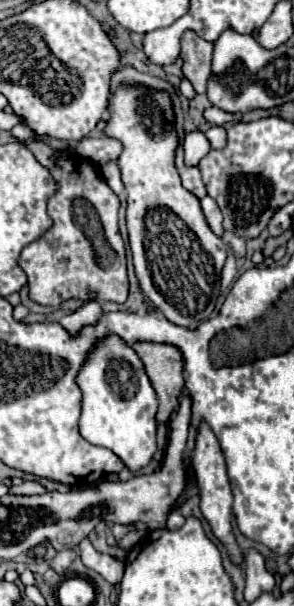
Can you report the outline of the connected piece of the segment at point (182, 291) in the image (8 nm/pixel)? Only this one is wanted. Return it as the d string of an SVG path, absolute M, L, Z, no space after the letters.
M122 86L112 96L112 118L108 120L104 132L106 136L116 138L124 144L124 150L118 158L118 166L122 170L122 182L128 192L126 220L140 288L144 296L172 324L192 328L208 320L216 308L216 300L220 296L220 274L226 262L226 248L222 240L208 228L208 222L204 220L204 212L200 208L200 200L180 184L180 176L174 166L174 150L178 144L178 136L174 132L174 112L170 96L148 88Z

